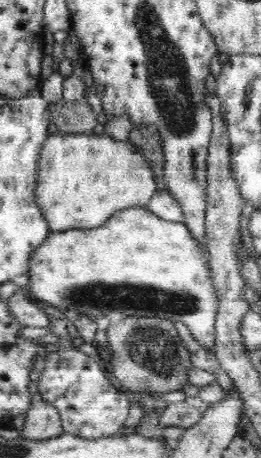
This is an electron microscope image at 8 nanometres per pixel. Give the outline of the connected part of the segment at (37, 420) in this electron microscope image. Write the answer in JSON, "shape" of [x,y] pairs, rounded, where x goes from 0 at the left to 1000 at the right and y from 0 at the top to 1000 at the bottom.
{"shape":[[[157,871],[96,908],[77,956],[80,961],[119,961],[119,965],[169,965],[169,961],[222,956],[241,943],[222,893],[207,884],[192,884],[184,876]]]}

